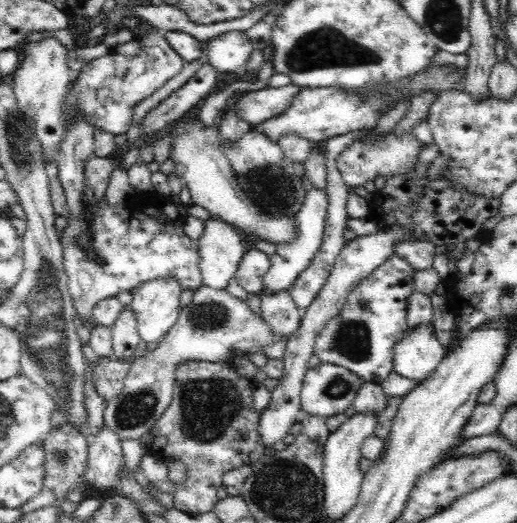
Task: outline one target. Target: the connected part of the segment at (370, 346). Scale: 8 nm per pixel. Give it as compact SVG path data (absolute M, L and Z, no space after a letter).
M390 257L380 267L374 269L351 293L344 307L323 327L315 339L313 353L322 363L332 363L346 367L359 378L381 385L393 371L394 346L408 331L406 308L408 297L413 293L413 274L415 270L404 260Z

